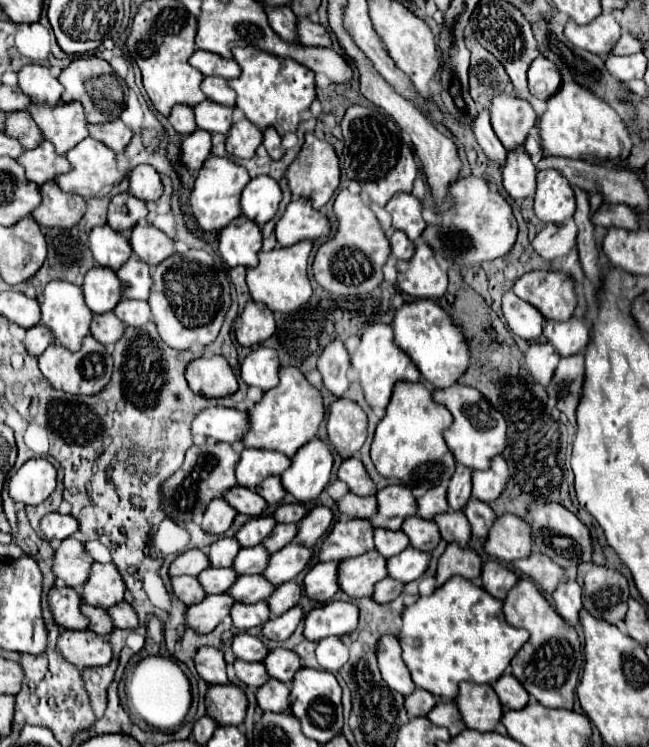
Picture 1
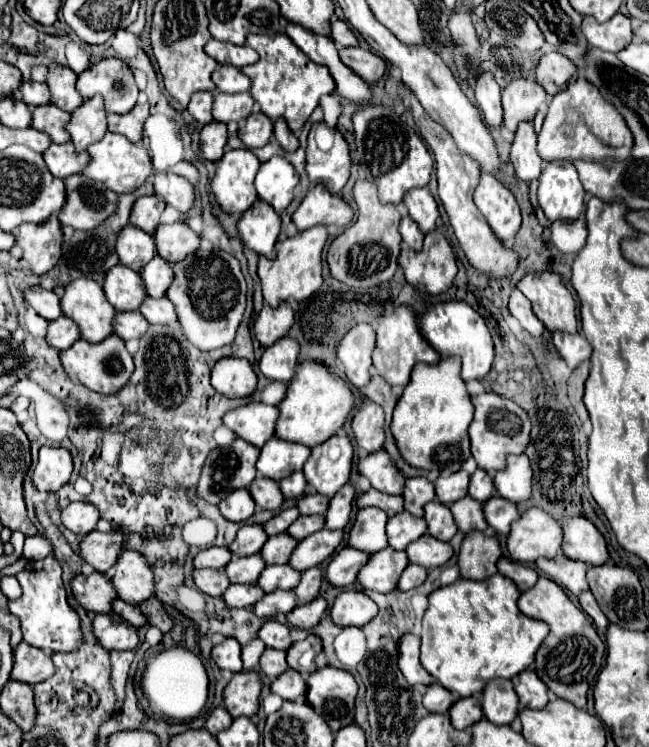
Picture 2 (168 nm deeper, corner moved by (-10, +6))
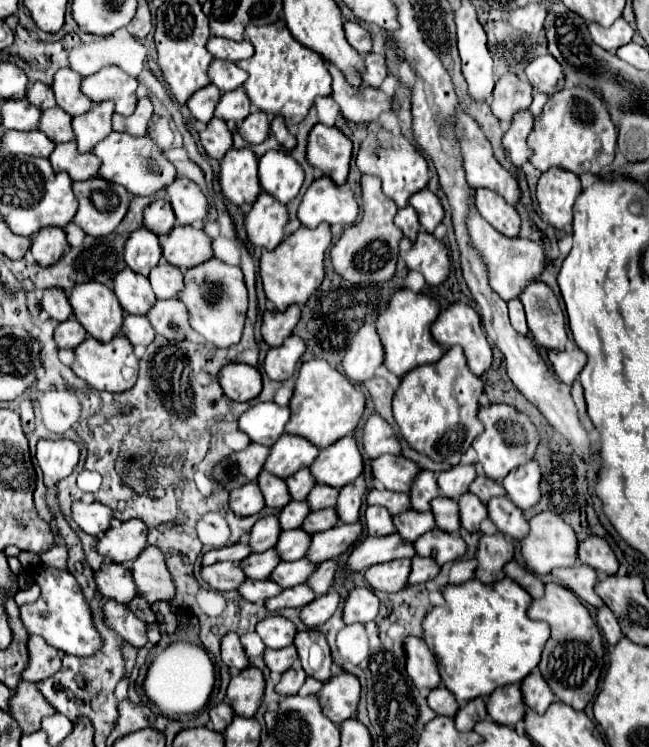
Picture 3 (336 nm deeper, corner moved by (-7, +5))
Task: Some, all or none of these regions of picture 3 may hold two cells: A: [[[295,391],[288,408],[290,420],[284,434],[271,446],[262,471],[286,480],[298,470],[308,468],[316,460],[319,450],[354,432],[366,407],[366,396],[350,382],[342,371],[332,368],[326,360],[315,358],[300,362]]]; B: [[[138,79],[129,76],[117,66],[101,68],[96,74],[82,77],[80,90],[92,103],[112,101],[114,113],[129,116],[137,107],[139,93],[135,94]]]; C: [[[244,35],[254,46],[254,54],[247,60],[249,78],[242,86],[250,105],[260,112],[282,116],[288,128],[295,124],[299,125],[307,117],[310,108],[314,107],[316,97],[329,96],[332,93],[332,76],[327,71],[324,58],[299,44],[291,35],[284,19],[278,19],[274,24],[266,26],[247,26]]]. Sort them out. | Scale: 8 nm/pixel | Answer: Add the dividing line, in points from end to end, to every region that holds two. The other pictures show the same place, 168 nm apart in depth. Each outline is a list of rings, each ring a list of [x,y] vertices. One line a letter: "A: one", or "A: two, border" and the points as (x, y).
A: two, border (284, 433), (301, 435), (308, 439), (318, 450)
B: one
C: one

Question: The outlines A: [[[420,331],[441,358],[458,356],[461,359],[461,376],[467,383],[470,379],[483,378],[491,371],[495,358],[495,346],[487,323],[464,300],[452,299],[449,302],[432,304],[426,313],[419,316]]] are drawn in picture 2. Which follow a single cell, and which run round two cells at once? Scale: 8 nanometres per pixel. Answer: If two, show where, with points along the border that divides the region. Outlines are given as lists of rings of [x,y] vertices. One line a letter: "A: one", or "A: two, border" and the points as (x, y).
A: one

